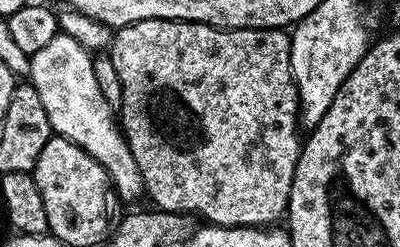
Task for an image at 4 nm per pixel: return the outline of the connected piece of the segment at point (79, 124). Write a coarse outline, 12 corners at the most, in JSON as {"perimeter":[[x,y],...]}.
{"perimeter":[[58,34],[30,57],[53,133],[104,167],[121,201],[144,179],[93,53]]}

